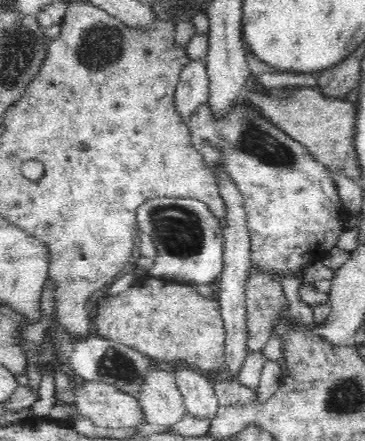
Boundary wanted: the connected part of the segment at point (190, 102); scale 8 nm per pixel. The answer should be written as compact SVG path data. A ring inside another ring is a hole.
M193 60L181 73L174 93L175 109L181 122L190 125L192 114L196 112L198 105L208 98L209 76L206 71L206 60Z

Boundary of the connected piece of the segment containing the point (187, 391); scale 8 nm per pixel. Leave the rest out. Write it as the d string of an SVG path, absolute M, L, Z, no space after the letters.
M177 365L173 373L182 393L187 414L212 420L220 408L211 387L212 383L186 365Z

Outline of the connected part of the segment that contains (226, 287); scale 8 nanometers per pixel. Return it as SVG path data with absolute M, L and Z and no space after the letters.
M220 173L217 182L220 195L224 198L227 206L227 230L223 231L223 272L220 282L218 302L221 307L222 318L224 319L225 328L227 329L226 350L224 352L225 367L230 373L230 378L235 381L237 370L244 362L246 350L246 295L244 295L244 282L248 276L248 270L252 266L250 256L249 230L245 221L243 206L241 205L241 196L237 193L236 187L227 174Z

